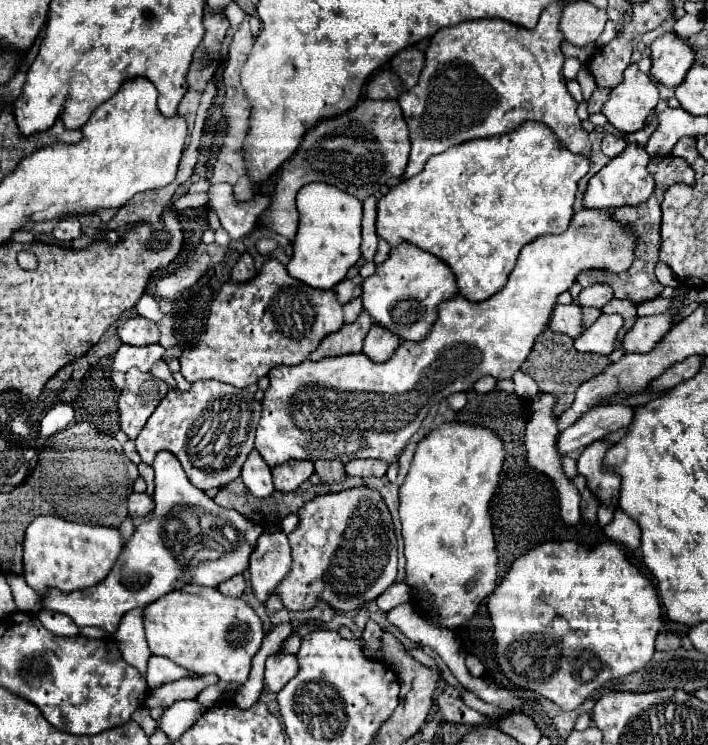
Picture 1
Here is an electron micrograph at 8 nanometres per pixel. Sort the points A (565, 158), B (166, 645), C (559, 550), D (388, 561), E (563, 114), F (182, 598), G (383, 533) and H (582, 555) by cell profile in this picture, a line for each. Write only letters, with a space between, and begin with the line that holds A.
A
B F
C H
D G
E

